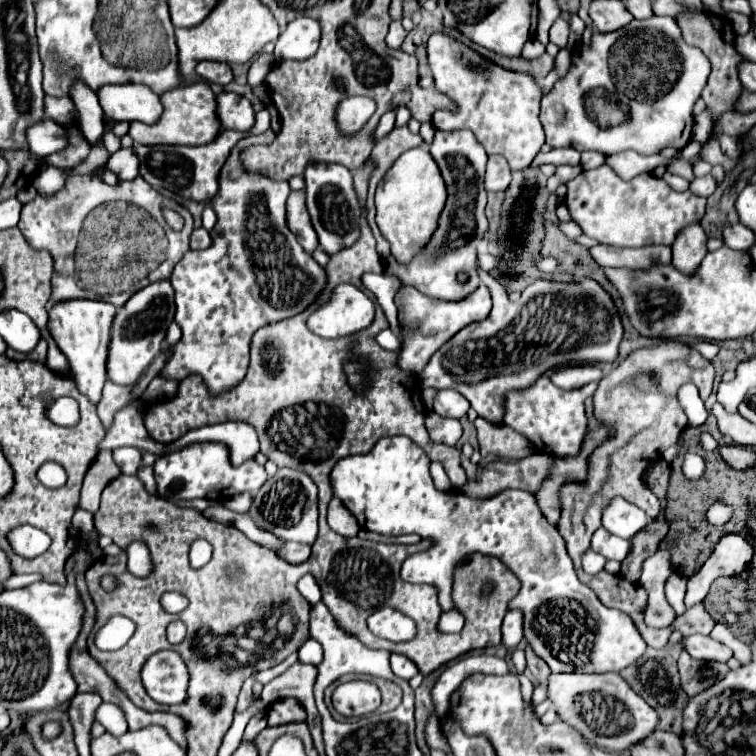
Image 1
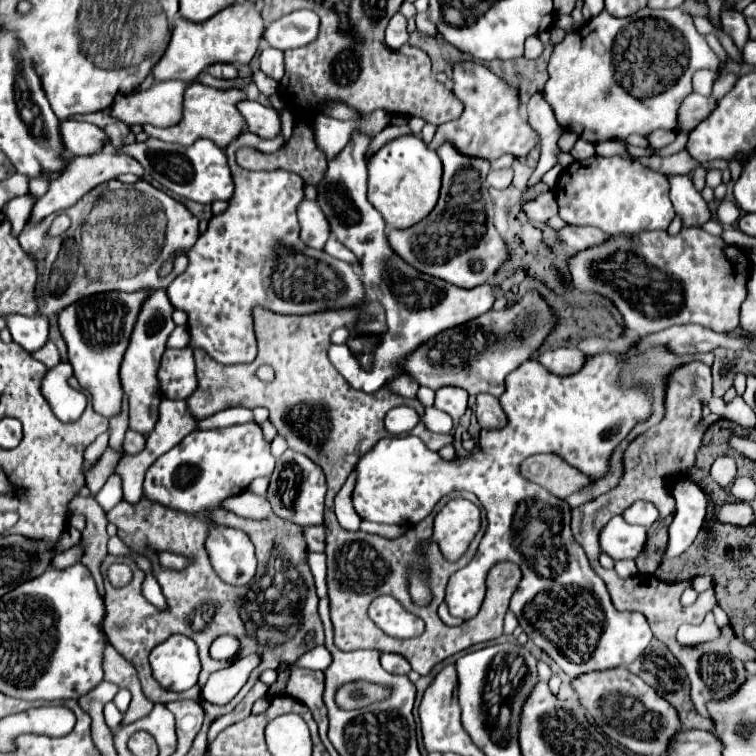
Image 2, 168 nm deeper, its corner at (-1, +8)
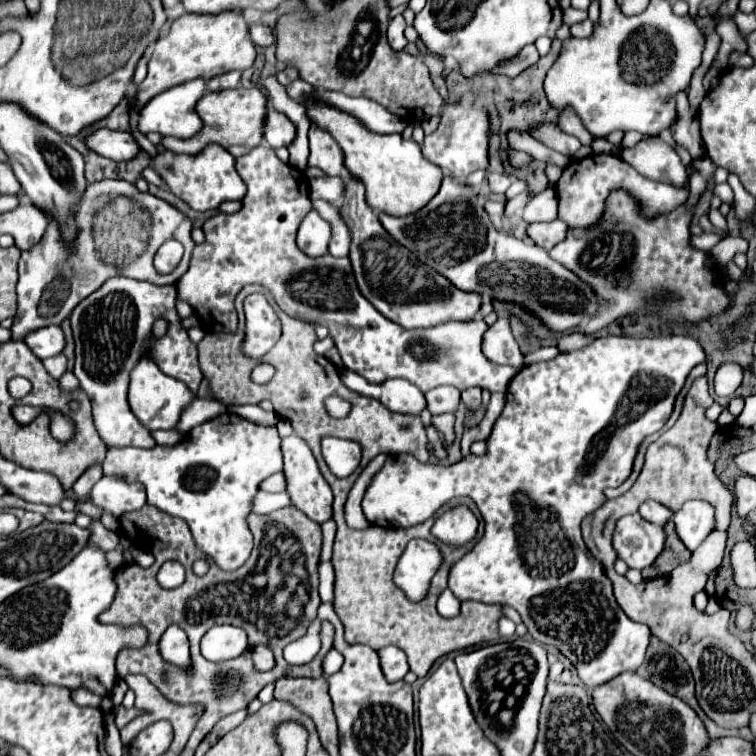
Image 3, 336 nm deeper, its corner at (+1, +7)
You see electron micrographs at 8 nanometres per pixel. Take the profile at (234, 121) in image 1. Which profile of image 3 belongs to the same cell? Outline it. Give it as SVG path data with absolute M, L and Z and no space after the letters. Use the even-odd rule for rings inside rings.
M269 109L263 125L263 139L269 147L287 147L295 139L295 125L279 111Z

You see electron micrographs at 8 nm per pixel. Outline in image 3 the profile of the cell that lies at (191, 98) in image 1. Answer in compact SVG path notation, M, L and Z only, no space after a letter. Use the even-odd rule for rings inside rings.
M235 87L235 89L221 89L213 93L205 93L197 105L195 111L203 121L203 129L189 137L189 139L177 139L177 137L163 137L163 147L167 147L173 153L187 153L195 155L199 153L207 143L219 143L225 147L233 157L249 153L253 147L261 143L263 137L263 119L265 119L265 95L259 89L245 89L245 87Z

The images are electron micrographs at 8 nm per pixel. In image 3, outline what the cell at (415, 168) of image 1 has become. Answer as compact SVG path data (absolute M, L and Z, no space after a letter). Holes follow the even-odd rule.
M307 101L305 107L307 107L309 119L319 123L319 127L325 127L335 137L339 147L343 149L345 167L347 167L347 171L351 175L355 175L357 179L361 179L365 183L365 187L367 187L365 199L367 199L369 207L375 213L387 213L387 215L393 215L393 217L405 217L405 215L411 215L411 213L419 211L421 207L425 207L433 199L433 195L437 195L439 185L441 185L441 169L421 155L421 147L413 139L405 141L401 135L377 135L377 133L371 133L365 127L361 127L361 123L357 119L353 119L353 117L349 117L349 115L337 111L337 109L331 109L327 105L321 105L317 101Z

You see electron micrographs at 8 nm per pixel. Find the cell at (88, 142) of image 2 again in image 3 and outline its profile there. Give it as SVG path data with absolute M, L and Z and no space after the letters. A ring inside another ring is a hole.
M97 129L89 133L85 137L85 147L113 161L129 161L139 151L139 145L131 133L113 131L113 129Z

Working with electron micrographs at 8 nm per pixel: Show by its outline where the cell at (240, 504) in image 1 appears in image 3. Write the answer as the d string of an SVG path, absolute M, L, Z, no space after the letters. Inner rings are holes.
M275 473L275 475L267 477L267 479L261 483L261 489L263 489L263 491L269 491L269 493L285 491L285 477L283 477L283 473Z

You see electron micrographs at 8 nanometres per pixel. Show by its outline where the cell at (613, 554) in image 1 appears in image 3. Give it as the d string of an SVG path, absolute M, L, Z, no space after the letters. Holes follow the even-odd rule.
M625 515L617 521L613 533L613 549L629 567L645 569L661 553L665 541L663 527L647 523L641 515Z

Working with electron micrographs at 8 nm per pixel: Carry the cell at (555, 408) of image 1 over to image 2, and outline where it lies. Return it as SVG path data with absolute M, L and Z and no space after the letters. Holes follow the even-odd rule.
M687 324L637 338L625 354L601 352L587 356L583 368L571 376L557 376L531 358L507 376L507 390L499 398L507 426L499 430L483 428L479 434L479 450L443 460L415 436L383 438L355 468L359 474L353 490L353 506L363 520L411 526L428 516L443 494L451 490L471 490L487 510L489 526L473 560L449 578L449 612L464 621L475 617L485 597L487 572L498 562L508 560L517 564L523 574L511 598L511 612L517 616L523 632L571 678L627 666L653 638L645 616L639 612L619 612L613 606L605 582L589 566L581 544L577 544L571 534L571 506L553 496L547 488L521 476L519 466L533 454L557 454L591 480L607 476L613 450L653 412L653 396L645 384L631 388L621 386L623 360L657 346L677 356L687 356L711 352L719 346L743 350L749 348L749 344L751 340L745 334L719 334L703 326ZM557 586L561 586L561 592L557 598L551 598Z

